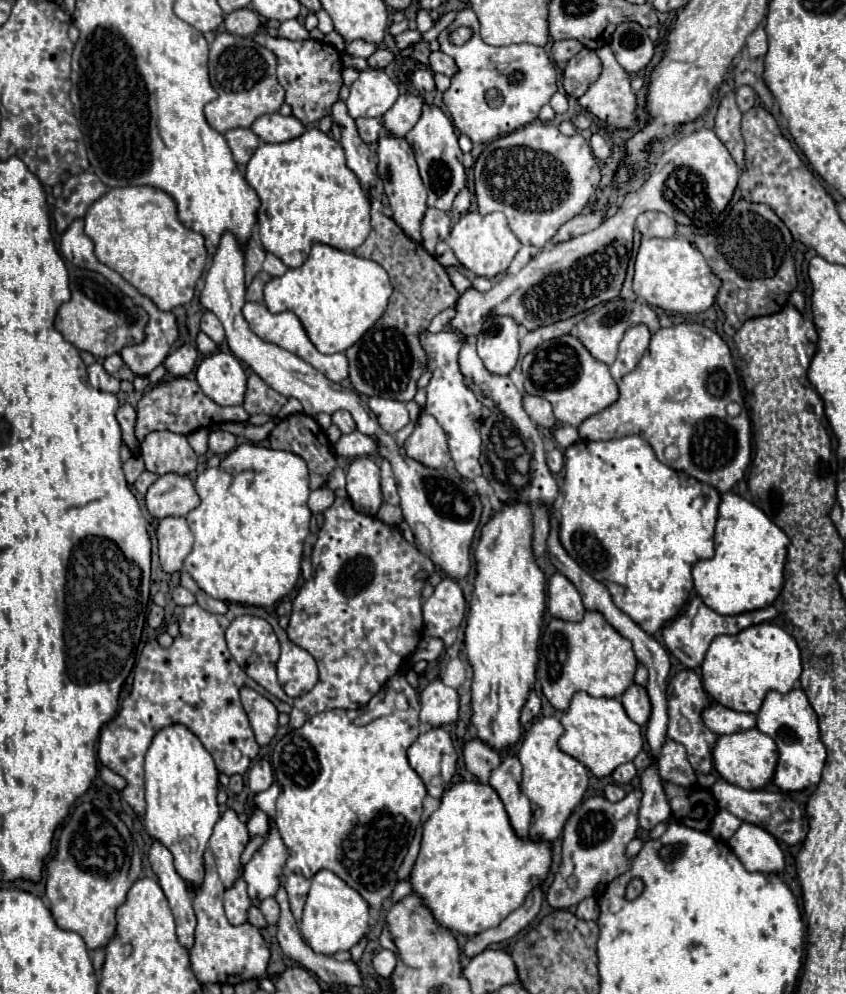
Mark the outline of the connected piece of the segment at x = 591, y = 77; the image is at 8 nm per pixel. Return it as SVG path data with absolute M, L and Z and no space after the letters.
M582 48L564 68L564 90L572 98L580 98L602 72L602 62L594 50Z

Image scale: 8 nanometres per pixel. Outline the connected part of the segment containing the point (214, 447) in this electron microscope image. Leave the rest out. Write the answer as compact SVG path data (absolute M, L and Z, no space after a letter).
M216 430L210 434L208 446L210 446L210 452L214 452L214 454L228 454L230 450L236 448L236 436L230 432Z

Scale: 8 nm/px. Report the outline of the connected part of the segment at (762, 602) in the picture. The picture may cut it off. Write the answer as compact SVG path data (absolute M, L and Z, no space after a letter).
M726 492L720 502L714 544L716 554L696 562L692 568L694 588L704 604L724 616L768 608L780 594L784 582L788 536L760 508Z

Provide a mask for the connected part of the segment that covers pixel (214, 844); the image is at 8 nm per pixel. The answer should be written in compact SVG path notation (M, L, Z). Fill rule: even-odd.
M228 808L216 822L208 840L208 848L216 858L218 874L226 888L240 876L240 854L244 852L248 840L246 824L238 820L238 814L232 808Z

